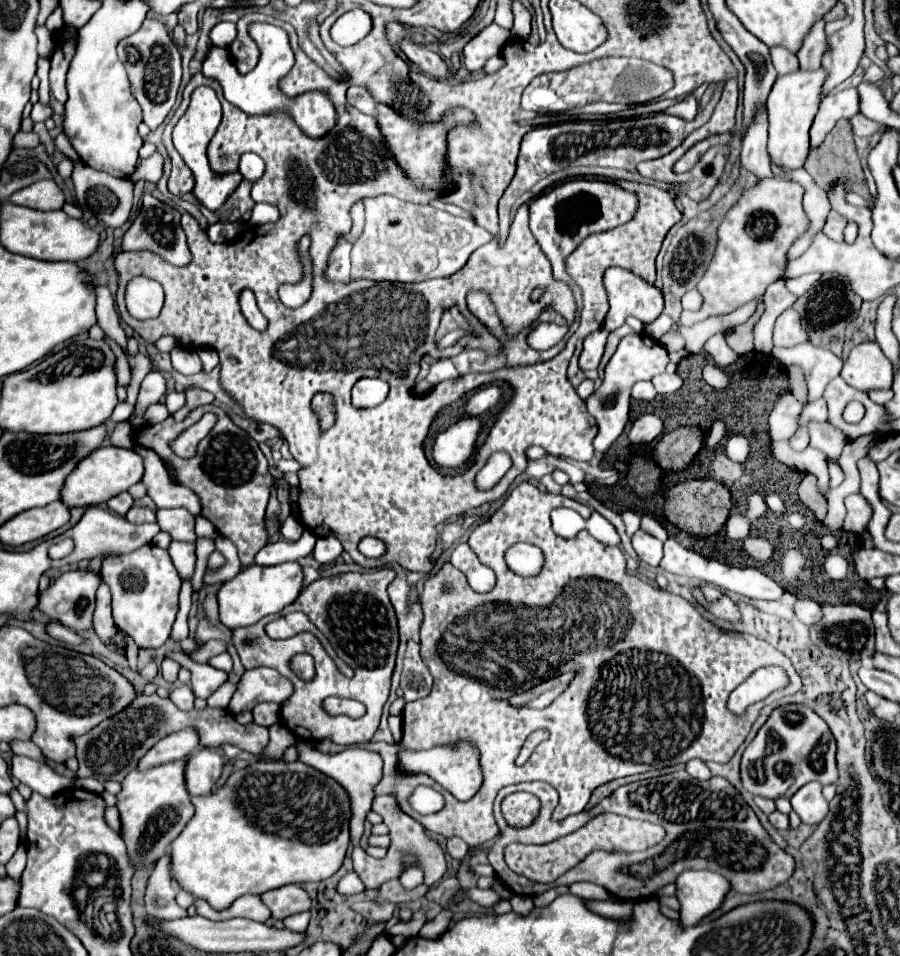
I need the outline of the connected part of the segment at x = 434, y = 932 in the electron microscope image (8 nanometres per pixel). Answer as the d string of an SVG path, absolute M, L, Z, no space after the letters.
M442 910L433 920L424 924L419 936L426 939L435 939L448 930L448 922L452 918L450 910Z

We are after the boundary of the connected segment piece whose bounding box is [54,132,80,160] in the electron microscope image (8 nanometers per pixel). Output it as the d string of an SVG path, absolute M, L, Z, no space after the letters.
M60 132L58 136L56 136L56 148L64 154L64 156L68 156L68 158L72 158L72 160L80 160L80 156L78 156L78 152L72 148L72 144L70 144L70 140L68 140L68 136L64 136L64 132Z

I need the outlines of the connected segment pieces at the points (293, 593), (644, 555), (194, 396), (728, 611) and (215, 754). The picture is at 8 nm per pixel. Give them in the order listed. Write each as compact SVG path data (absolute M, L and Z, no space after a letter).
M284 562L278 566L248 566L242 568L232 580L224 582L218 592L220 622L228 628L240 628L256 624L260 618L278 614L284 606L292 604L304 584L304 572L298 562Z
M638 530L632 536L632 546L634 546L634 550L636 550L636 554L640 556L642 562L646 562L654 568L660 564L660 560L662 560L662 542L658 538L650 536L644 530Z
M196 387L188 388L186 390L186 404L178 412L174 412L172 416L174 416L174 420L184 420L194 408L204 406L204 404L211 404L212 400L210 392Z
M694 586L694 598L696 598L696 602L698 602L702 608L706 608L708 612L712 612L714 616L718 616L718 618L722 618L722 620L728 620L728 622L738 622L738 620L740 620L740 610L738 610L736 602L732 602L726 594L724 594L722 598L714 600L714 602L708 602L708 600L704 598L704 594L702 594L702 590L700 590L698 586Z
M214 748L196 750L186 764L186 786L190 796L204 796L222 776L226 758Z

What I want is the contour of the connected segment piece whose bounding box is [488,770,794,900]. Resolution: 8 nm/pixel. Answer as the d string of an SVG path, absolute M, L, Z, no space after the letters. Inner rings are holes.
M678 770L666 776L620 786L608 798L600 800L592 810L588 812L584 810L560 822L554 822L546 810L546 814L542 812L542 816L532 826L518 828L518 830L510 828L506 820L502 818L500 802L506 794L512 794L516 790L528 790L528 788L532 792L540 790L540 788L534 788L534 782L530 782L530 784L504 786L498 792L494 800L494 818L500 828L500 838L488 852L488 862L494 868L496 878L502 884L506 884L512 890L512 894L518 894L518 896L532 898L536 894L546 892L550 886L570 886L574 882L592 882L606 888L618 900L652 898L662 886L672 884L684 870L716 870L732 882L732 888L736 892L758 894L758 892L766 892L770 888L784 884L794 872L794 858L774 844L774 840L762 828L754 810L744 802L740 792L730 782L718 776L710 778L708 782L700 782L692 778L686 770ZM602 812L626 814L628 818L656 822L666 828L666 838L658 846L648 848L646 852L594 852L592 856L586 856L576 868L560 876L554 884L546 884L546 886L528 886L526 878L514 874L506 866L502 852L510 842L540 844L540 834L570 834L572 830L578 830L590 818Z

